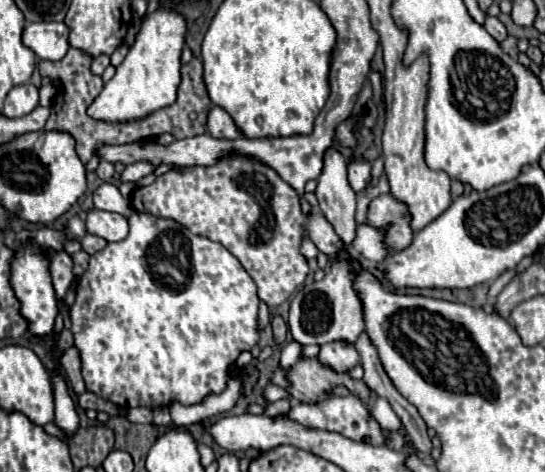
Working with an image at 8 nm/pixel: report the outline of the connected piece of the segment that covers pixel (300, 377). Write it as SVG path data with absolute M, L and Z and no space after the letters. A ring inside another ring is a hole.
M299 359L293 367L287 371L287 393L293 399L313 403L325 397L325 391L333 389L335 385L345 385L351 393L361 397L363 401L369 401L369 389L363 381L357 381L349 377L349 373L333 373L333 369L321 365L317 359Z

